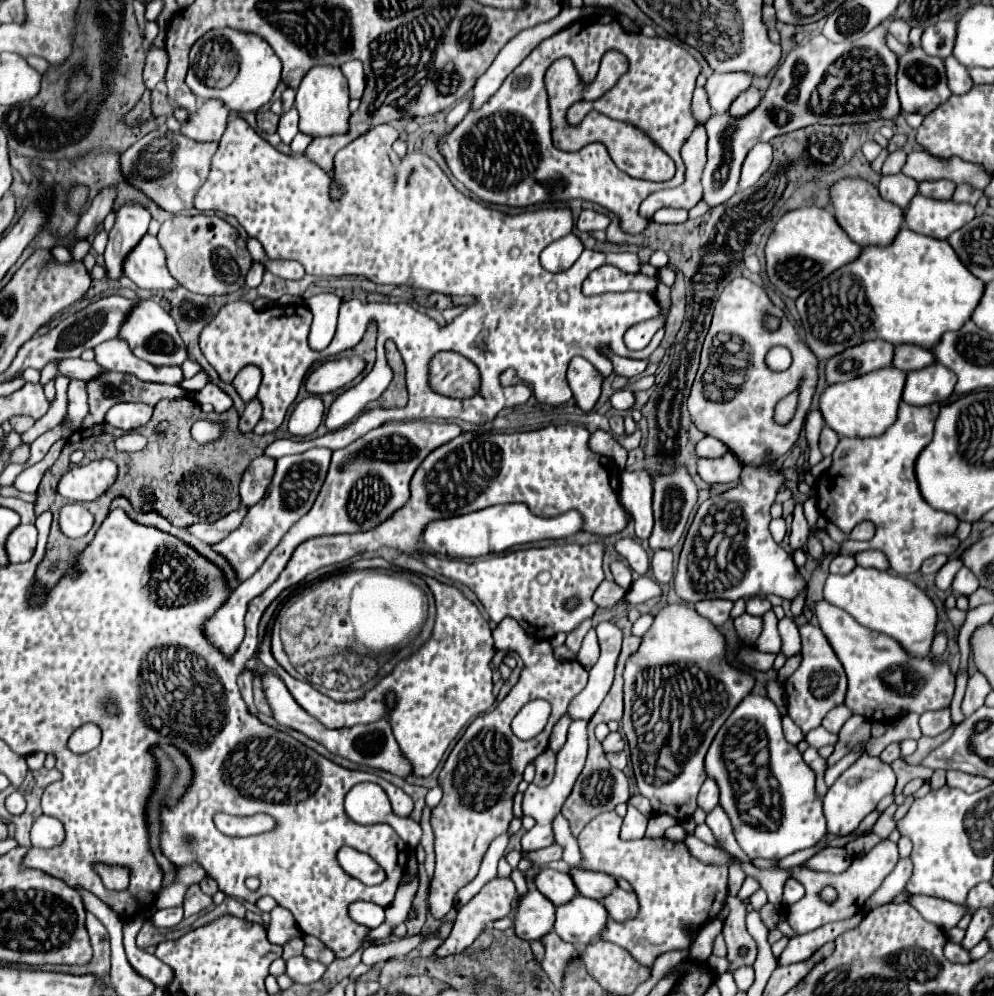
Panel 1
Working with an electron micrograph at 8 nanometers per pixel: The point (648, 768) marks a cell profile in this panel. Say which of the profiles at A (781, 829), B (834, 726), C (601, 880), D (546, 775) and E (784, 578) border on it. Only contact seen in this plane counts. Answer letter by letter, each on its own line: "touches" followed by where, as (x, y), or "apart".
A: touches (717, 732)
B: apart
C: apart
D: apart
E: touches (685, 603)

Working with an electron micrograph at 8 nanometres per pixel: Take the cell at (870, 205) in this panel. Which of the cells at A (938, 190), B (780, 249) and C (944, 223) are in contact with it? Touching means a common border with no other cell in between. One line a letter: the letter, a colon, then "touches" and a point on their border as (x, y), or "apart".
A: apart
B: touches (843, 229)
C: touches (904, 217)

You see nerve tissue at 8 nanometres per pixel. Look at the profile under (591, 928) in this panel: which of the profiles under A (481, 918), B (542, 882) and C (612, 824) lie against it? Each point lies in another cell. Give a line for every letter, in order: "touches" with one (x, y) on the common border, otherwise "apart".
A: apart
B: touches (567, 901)
C: touches (603, 928)

